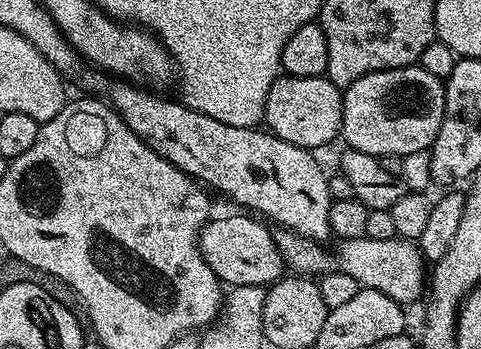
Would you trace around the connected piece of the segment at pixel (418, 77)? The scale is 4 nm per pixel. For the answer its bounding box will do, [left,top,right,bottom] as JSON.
[341,65,447,158]

